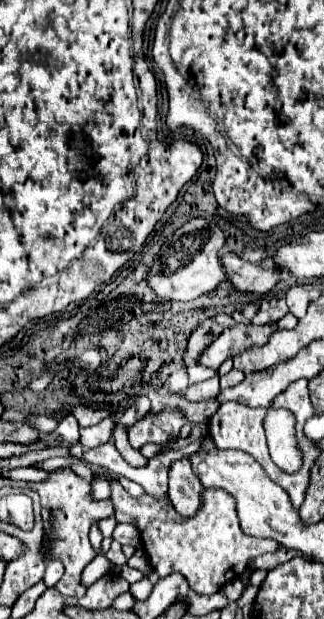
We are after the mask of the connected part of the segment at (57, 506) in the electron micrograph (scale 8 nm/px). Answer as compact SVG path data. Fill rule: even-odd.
M59 467L47 479L43 479L39 483L19 483L19 487L31 487L33 491L39 491L41 507L51 511L53 533L51 533L51 541L49 541L49 551L47 551L47 543L43 545L43 549L45 549L45 555L49 555L49 559L59 559L65 567L63 579L55 585L55 589L65 597L73 597L73 599L83 597L85 587L81 585L81 571L89 561L93 561L97 557L97 551L89 543L89 527L91 527L91 521L95 521L95 519L113 517L115 509L111 507L111 501L93 499L91 485L87 481L83 481L81 477L77 477L71 467Z

